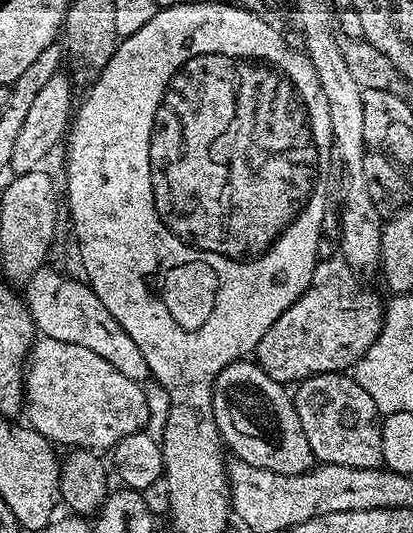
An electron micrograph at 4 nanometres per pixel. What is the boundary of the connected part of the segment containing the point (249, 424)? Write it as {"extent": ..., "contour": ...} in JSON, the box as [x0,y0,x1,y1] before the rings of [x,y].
{"extent":[212,361,314,474],"contour":[[[255,361],[231,362],[226,368],[222,368],[212,386],[214,420],[227,449],[229,446],[239,461],[279,474],[306,474],[314,465],[310,440],[306,440],[306,432],[302,432],[302,420],[298,420],[293,395],[284,390],[287,390],[285,383],[274,381]]]}

